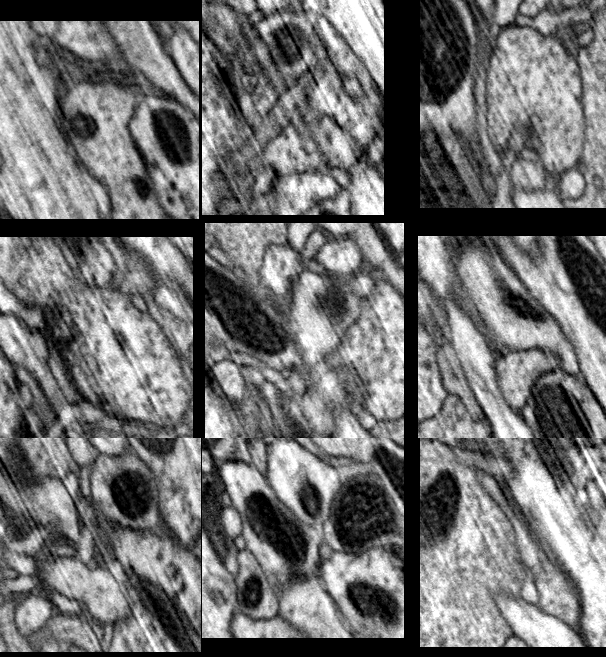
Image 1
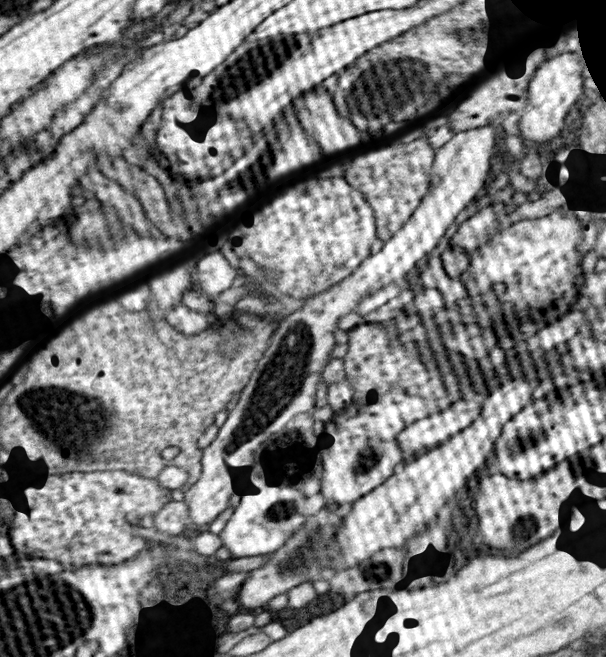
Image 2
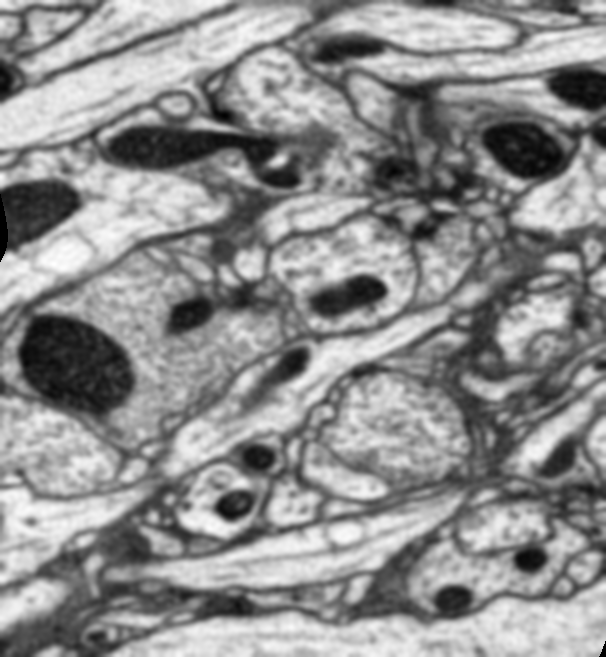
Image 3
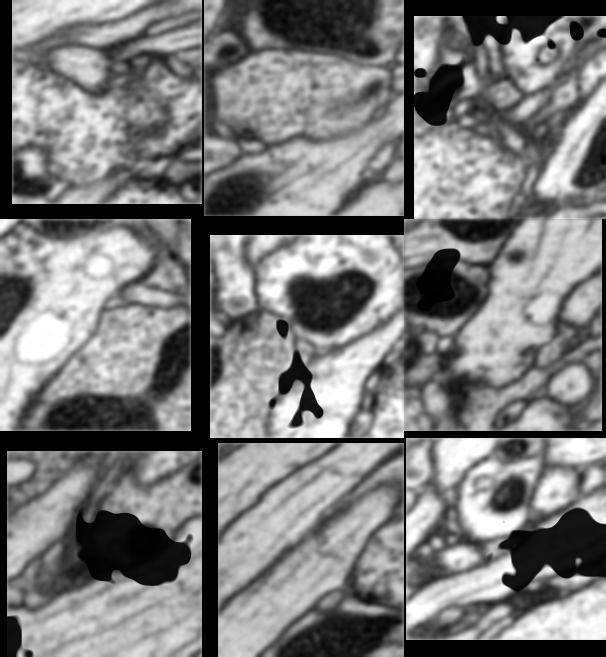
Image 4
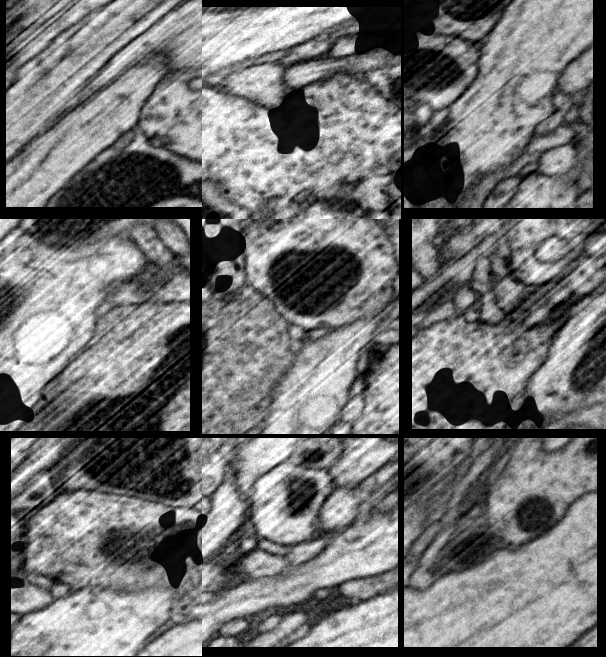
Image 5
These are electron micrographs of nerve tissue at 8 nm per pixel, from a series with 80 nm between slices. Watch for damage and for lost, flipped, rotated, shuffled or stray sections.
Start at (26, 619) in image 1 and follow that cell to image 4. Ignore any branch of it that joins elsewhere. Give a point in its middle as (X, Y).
(571, 386)

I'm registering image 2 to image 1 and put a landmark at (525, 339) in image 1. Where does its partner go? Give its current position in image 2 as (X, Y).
(302, 138)

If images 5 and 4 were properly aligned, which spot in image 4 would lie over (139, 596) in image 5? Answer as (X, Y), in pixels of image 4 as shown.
(332, 155)

